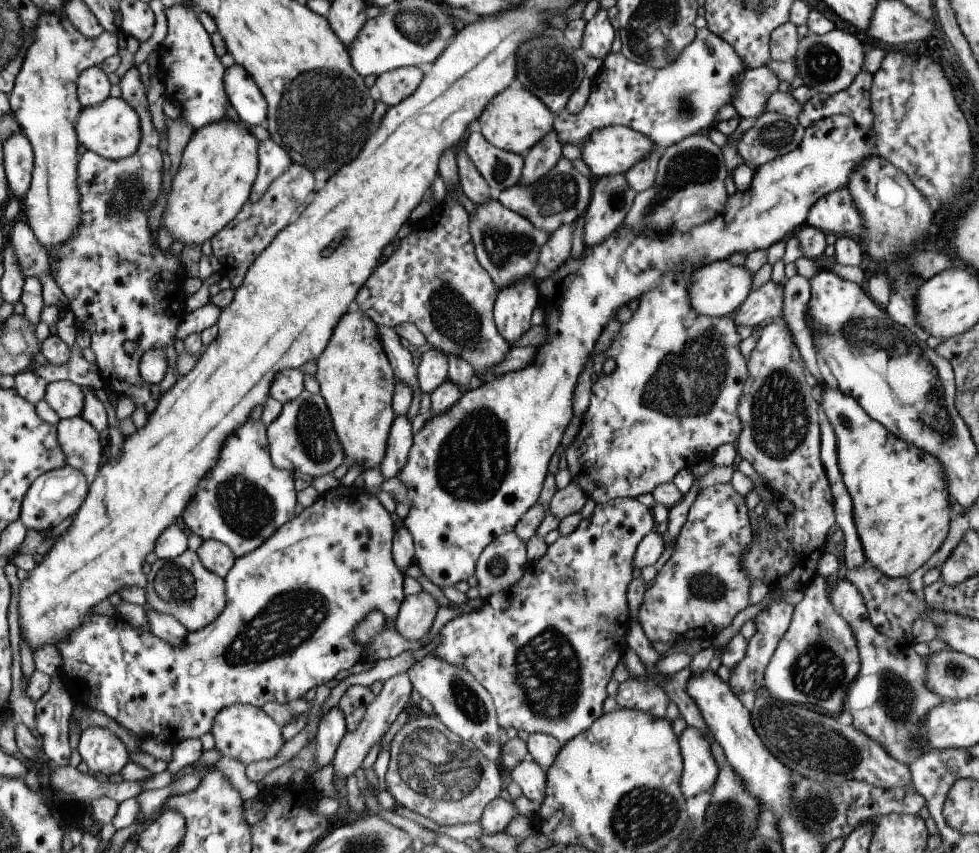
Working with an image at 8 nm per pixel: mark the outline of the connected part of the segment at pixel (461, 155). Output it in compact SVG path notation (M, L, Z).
M464 148L454 151L454 159L457 167L458 184L465 196L474 204L487 202L493 199L485 180L473 166L471 159L467 156Z

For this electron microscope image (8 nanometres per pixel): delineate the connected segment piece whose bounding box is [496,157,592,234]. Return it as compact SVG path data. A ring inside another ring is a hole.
M561 157L551 170L529 184L529 188L525 185L513 185L502 190L496 199L505 208L525 217L536 229L549 234L561 225L569 225L577 217L583 216L590 199L591 187L591 181L578 173L567 159Z

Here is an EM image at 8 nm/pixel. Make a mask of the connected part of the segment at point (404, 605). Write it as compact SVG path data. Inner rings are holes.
M427 592L404 596L394 620L397 634L405 640L425 639L437 609L437 603Z

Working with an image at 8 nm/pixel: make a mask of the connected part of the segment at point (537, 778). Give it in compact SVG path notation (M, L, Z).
M521 761L517 763L509 772L512 781L519 785L522 795L539 804L544 797L544 784L546 773L544 773L537 763L532 761Z

